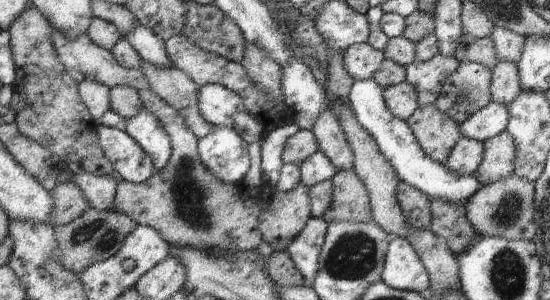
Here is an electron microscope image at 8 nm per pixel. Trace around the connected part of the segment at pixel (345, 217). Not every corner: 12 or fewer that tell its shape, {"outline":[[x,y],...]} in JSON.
{"outline":[[355,170],[336,172],[328,224],[370,222],[370,197]]}

